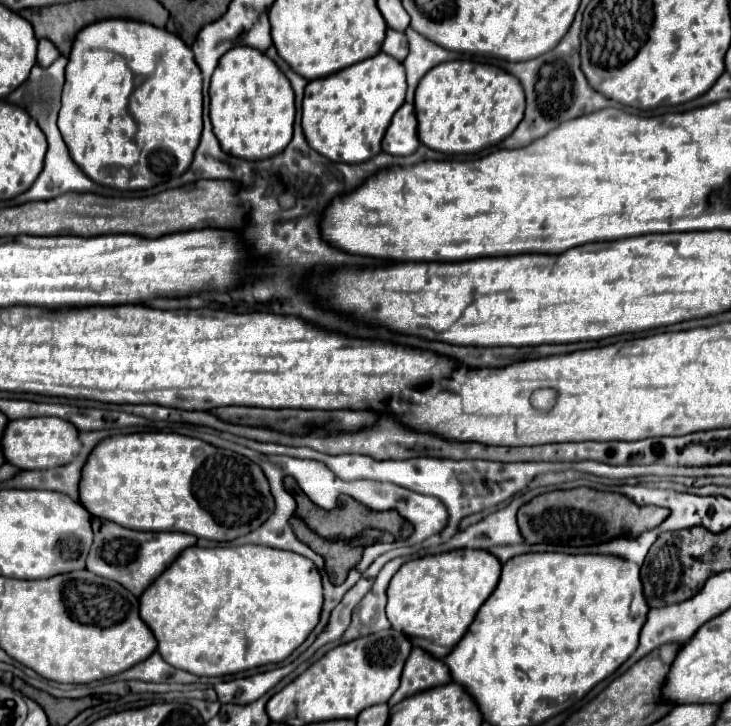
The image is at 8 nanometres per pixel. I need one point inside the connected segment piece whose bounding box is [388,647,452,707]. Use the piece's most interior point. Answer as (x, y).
(422, 671)

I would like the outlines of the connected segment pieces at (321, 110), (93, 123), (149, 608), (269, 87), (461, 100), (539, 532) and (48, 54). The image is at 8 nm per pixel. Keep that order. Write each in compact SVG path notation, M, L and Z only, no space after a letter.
M386 53L350 65L334 75L312 79L306 85L302 103L302 129L308 145L332 161L360 163L380 153L382 137L392 115L404 103L406 73L404 65Z
M104 19L96 21L88 27L84 27L74 41L72 53L68 57L66 65L66 83L62 89L62 107L58 113L58 129L64 137L64 143L70 151L72 161L96 183L114 187L120 191L138 191L138 189L150 189L154 185L166 183L174 177L180 177L192 163L196 145L200 143L200 133L202 133L202 73L196 61L192 61L194 53L192 49L174 33L168 33L166 29L158 29L150 23L142 21L132 21L132 19Z
M194 545L194 547L184 549L180 553L180 557L176 557L176 561L170 565L170 569L164 571L160 577L156 577L156 581L140 595L140 617L150 627L150 631L154 633L154 637L158 641L158 653L172 667L184 669L184 671L190 671L190 673L196 673L196 675L232 675L232 673L238 673L238 671L246 671L246 669L252 669L252 667L266 665L266 663L284 661L316 627L316 623L320 619L322 601L324 601L324 597L322 597L322 583L320 583L318 569L314 567L314 563L310 559L300 557L298 553L268 549L268 547L260 547L260 545L212 547L212 549L202 549L202 547Z
M234 47L220 59L210 83L210 119L224 149L240 159L274 157L292 139L296 105L288 79L272 59L252 47Z
M448 61L428 71L416 89L418 137L430 149L454 153L478 153L508 137L524 117L524 89L520 81L492 65L472 61Z
M576 487L566 491L550 491L534 497L518 509L518 527L528 543L556 543L556 545L586 545L586 535L592 543L604 543L614 537L638 537L646 529L654 529L668 517L668 509L656 505L636 505L632 499L596 491L590 487Z
M42 39L42 41L38 43L38 65L40 65L40 67L52 65L58 57L60 57L60 51L56 49L56 45L54 45L52 41Z

